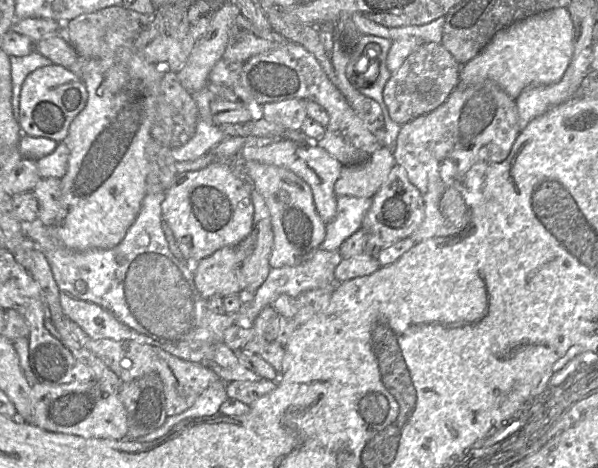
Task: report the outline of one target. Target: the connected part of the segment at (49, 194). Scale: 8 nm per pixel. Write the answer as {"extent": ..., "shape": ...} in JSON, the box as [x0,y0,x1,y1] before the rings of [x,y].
{"extent":[32,178,61,227],"shape":[[[42,178],[32,192],[38,202],[38,221],[47,227],[52,227],[60,209],[61,180]]]}

